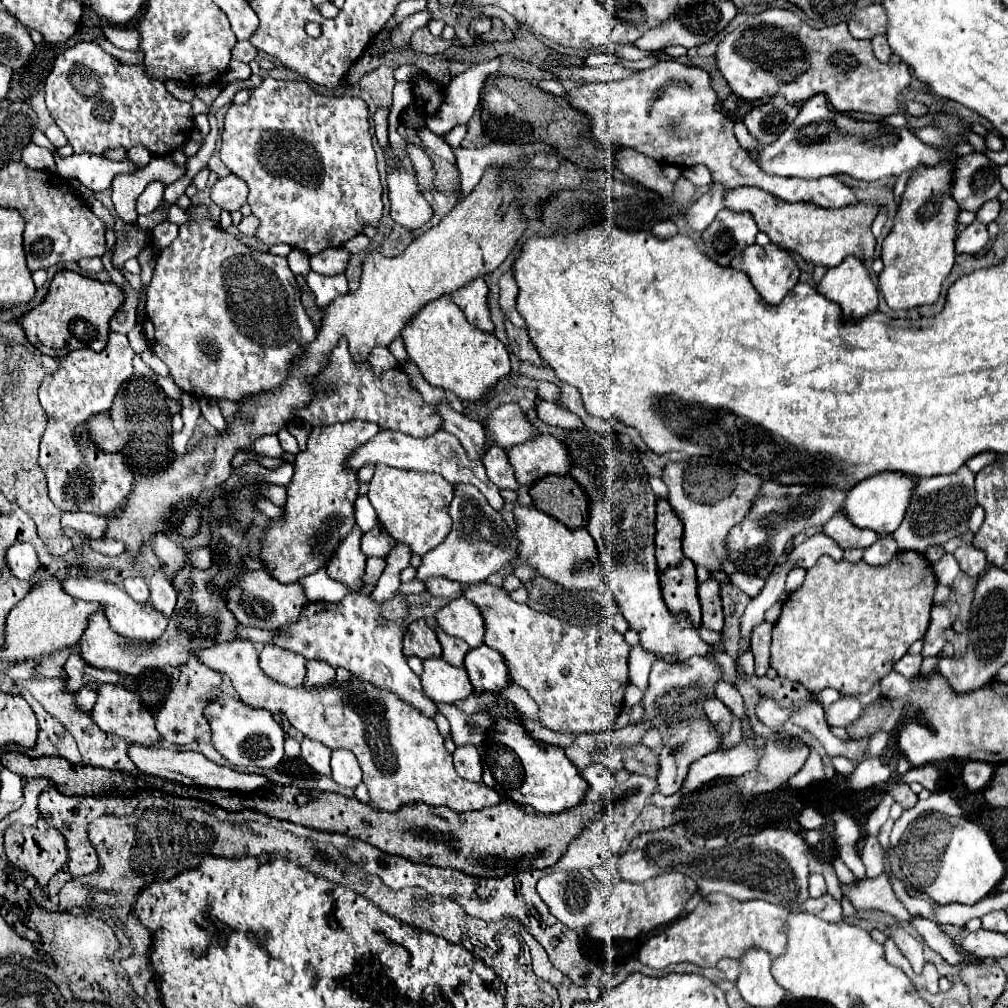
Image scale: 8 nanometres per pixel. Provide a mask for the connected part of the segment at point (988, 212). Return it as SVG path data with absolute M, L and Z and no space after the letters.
M999 200L985 202L985 204L979 208L979 212L977 212L977 220L979 220L981 224L989 224L989 222L993 222L993 220L997 218L999 210L1001 210L1001 202L999 202Z

